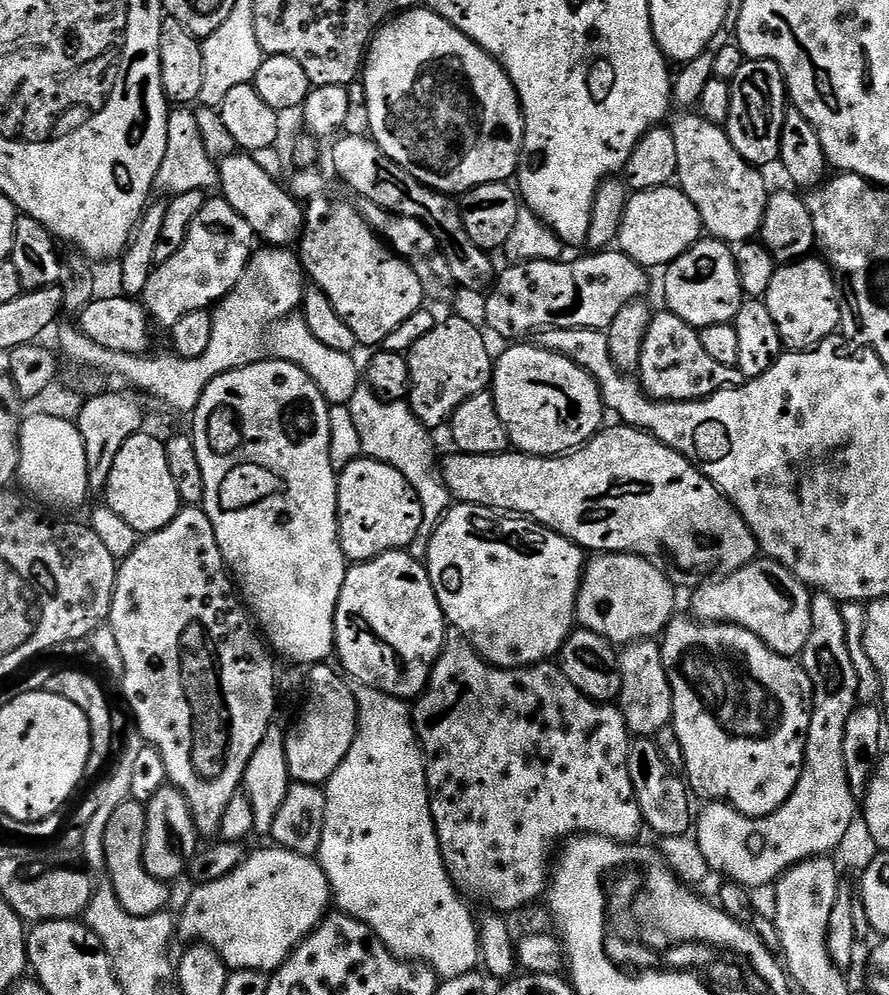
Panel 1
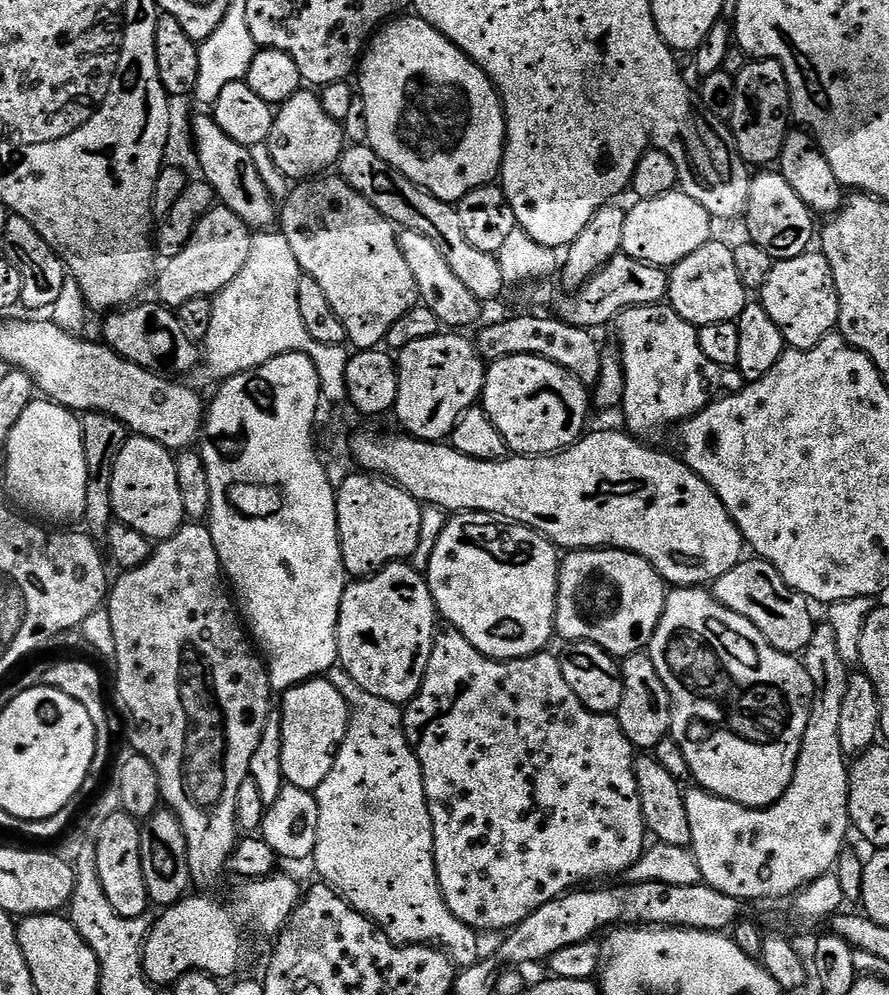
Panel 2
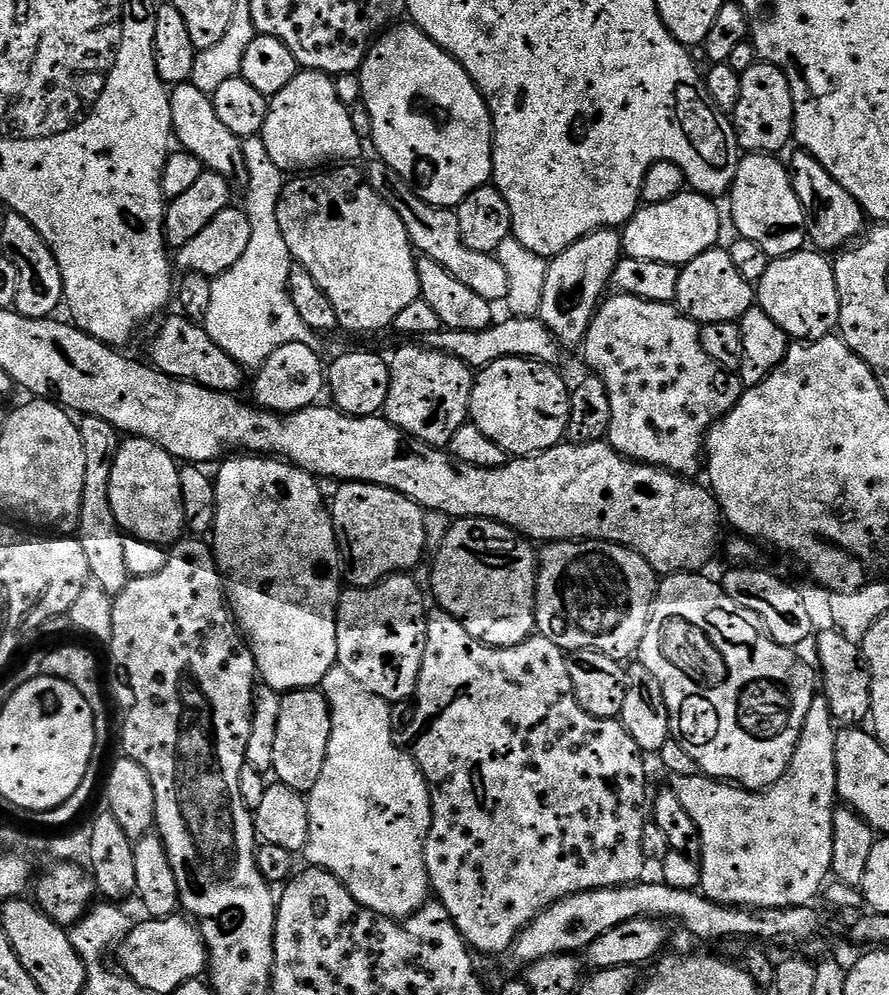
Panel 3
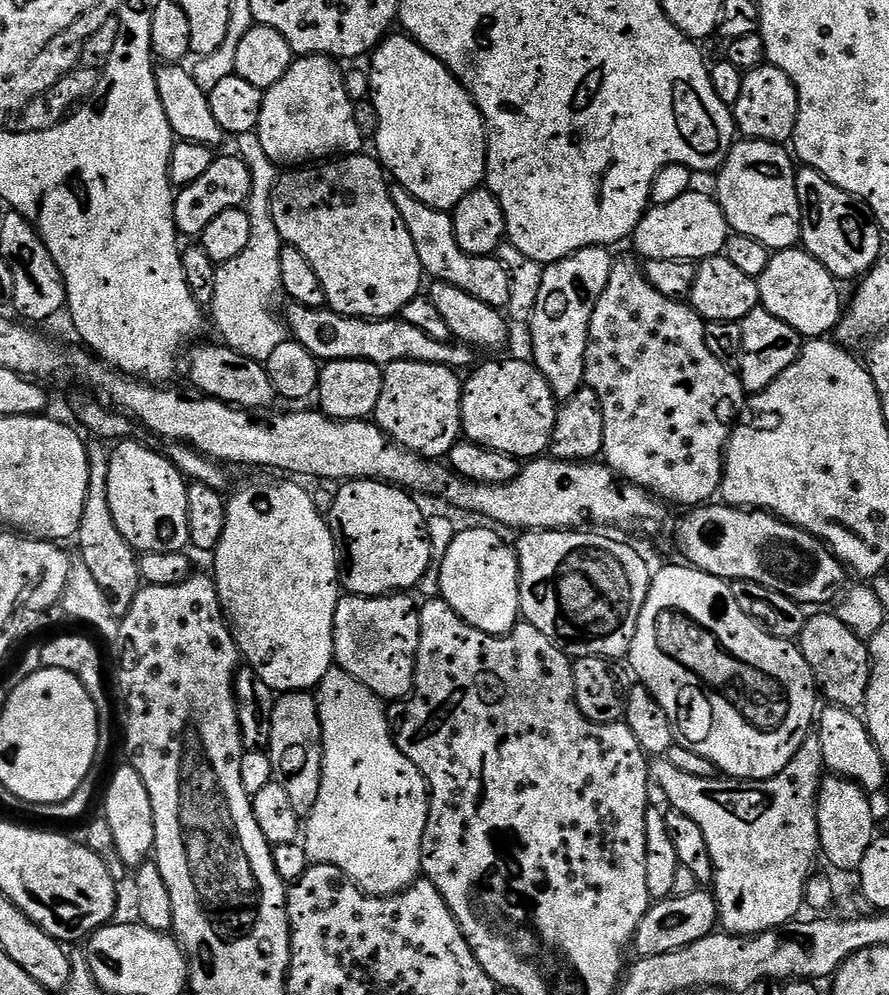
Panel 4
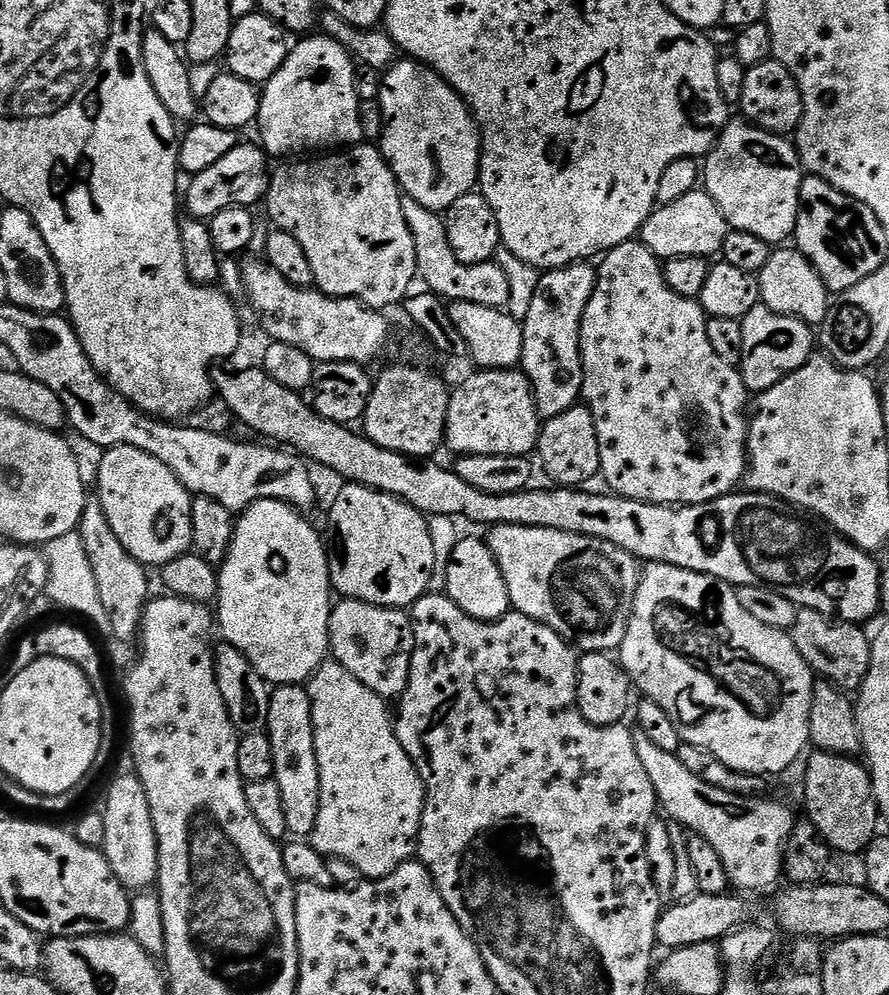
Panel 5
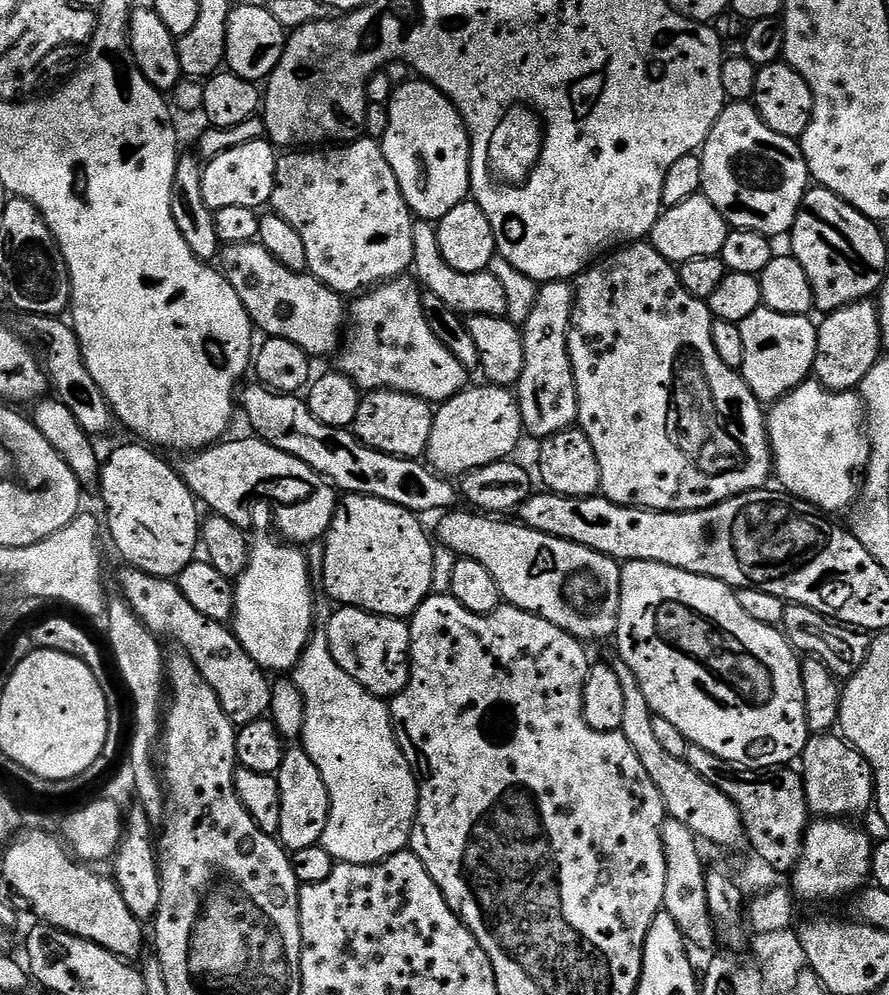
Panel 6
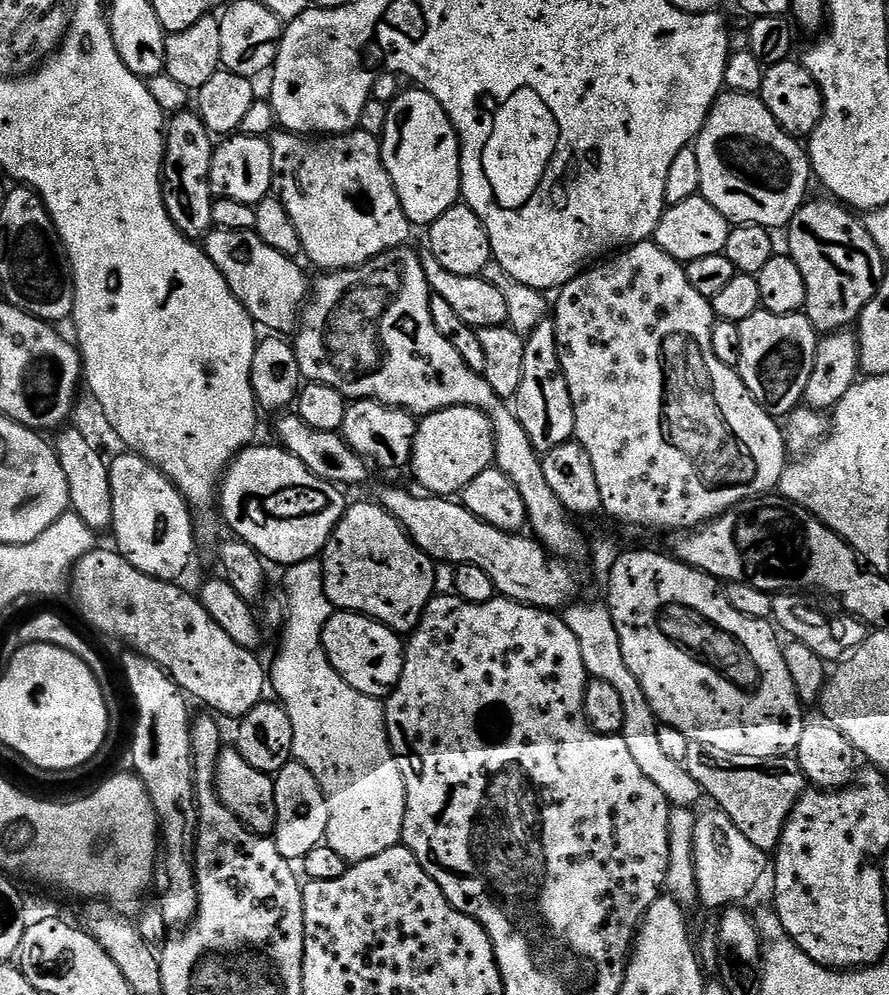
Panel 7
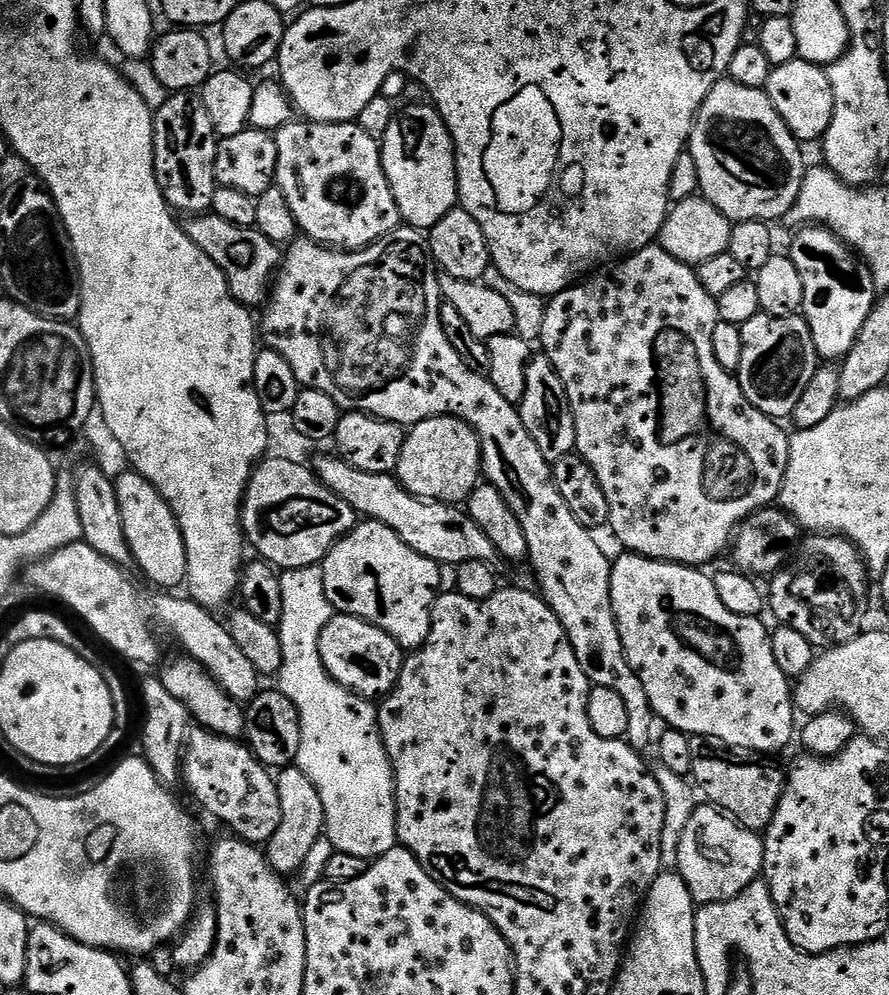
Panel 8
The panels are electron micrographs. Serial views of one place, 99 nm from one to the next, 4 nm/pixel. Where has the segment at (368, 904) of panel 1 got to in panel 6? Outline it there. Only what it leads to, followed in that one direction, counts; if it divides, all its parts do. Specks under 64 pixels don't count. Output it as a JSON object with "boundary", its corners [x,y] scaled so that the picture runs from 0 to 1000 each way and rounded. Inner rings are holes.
{"boundary":[[[360,629],[346,640],[346,647],[331,672],[333,691],[342,703],[342,735],[340,751],[358,770],[362,786],[367,786],[371,814],[367,834],[360,848],[384,868],[429,868],[434,862],[460,851],[463,831],[468,825],[471,788],[468,777],[457,766],[441,732],[441,717],[429,701],[413,695],[398,685],[371,657],[369,632]]]}

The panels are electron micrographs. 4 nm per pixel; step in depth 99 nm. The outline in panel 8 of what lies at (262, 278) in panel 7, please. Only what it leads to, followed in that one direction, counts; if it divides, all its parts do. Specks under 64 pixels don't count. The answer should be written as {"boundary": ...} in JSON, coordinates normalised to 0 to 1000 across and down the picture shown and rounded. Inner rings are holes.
{"boundary":[[[220,215],[213,221],[216,222],[206,226],[207,234],[245,271],[250,271],[261,298],[276,308],[296,307],[304,296],[304,282],[315,267],[316,250],[288,229],[263,227],[242,215]]]}

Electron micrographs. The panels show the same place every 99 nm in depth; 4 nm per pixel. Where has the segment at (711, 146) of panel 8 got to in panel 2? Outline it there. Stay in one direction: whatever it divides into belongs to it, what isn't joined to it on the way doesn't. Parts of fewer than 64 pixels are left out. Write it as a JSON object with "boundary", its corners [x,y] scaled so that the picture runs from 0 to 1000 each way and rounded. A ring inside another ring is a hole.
{"boundary":[[[855,171],[852,173],[855,174],[852,177],[849,174],[845,178],[846,186],[841,196],[841,210],[837,212],[835,218],[836,224],[841,224],[840,240],[845,244],[857,247],[857,251],[862,251],[862,255],[866,255],[870,262],[898,259],[915,248],[913,220],[916,220],[916,214],[907,203],[902,203],[902,199],[898,199],[898,195],[893,195],[893,187],[889,187],[889,183],[884,183],[884,179],[880,179],[876,172]]]}

